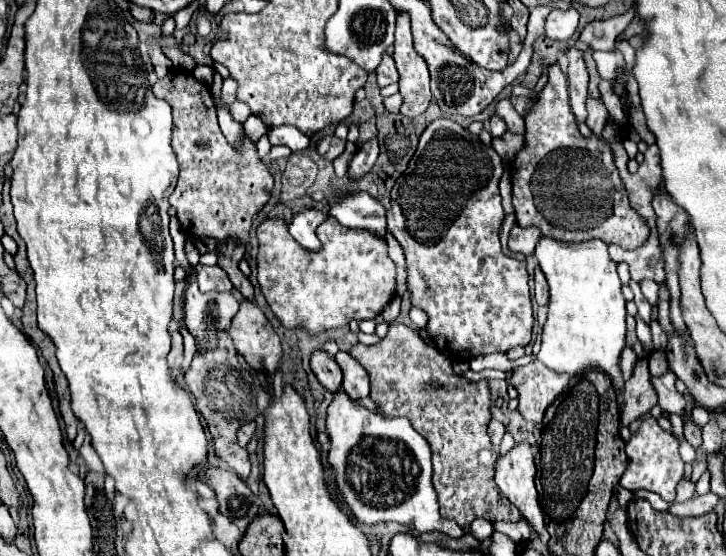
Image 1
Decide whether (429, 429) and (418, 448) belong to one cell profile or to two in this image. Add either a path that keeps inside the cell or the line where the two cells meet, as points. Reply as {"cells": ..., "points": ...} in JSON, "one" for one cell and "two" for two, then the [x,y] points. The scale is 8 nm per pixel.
{"cells":"two","points":[[378,413],[382,414],[385,418],[407,417],[412,427],[428,441],[433,467],[432,485],[437,493],[439,514],[444,519],[454,520]]}

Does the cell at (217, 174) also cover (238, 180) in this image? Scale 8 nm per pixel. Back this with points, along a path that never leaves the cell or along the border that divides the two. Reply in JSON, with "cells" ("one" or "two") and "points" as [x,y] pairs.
{"cells":"one","points":[[228,180]]}

